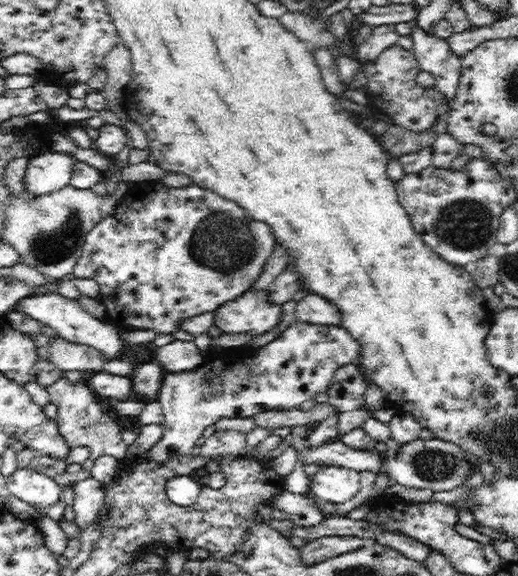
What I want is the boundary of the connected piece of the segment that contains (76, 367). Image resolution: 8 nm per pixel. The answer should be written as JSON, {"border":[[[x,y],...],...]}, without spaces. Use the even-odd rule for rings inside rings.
{"border":[[[60,336],[51,337],[48,346],[48,359],[60,371],[81,371],[86,376],[100,372],[104,358],[94,348],[68,341]]]}

